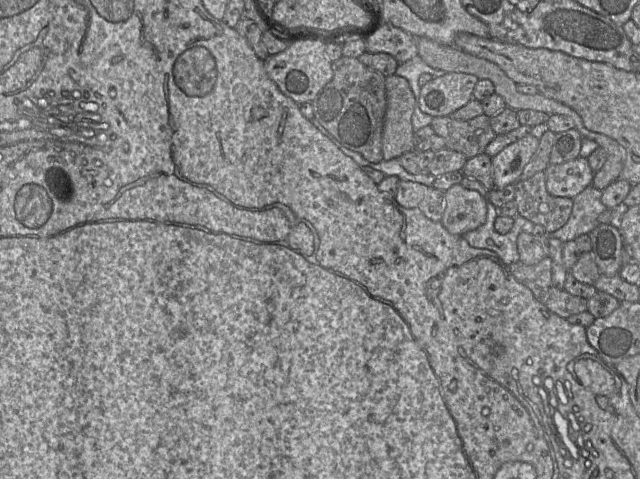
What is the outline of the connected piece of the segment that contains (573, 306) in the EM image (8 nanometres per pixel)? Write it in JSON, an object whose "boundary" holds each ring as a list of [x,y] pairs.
{"boundary":[[[549,257],[535,265],[515,262],[509,265],[509,271],[541,304],[561,318],[567,319],[588,309],[588,299],[571,295],[553,284]]]}

